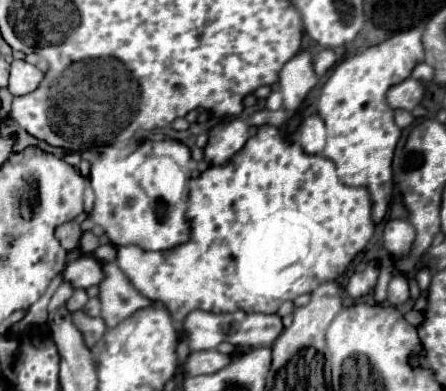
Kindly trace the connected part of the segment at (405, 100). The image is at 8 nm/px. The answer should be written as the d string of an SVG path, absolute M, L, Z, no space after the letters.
M407 78L401 84L389 88L389 92L387 92L387 104L393 110L397 110L397 108L413 110L421 102L423 94L425 94L425 86L419 80Z

